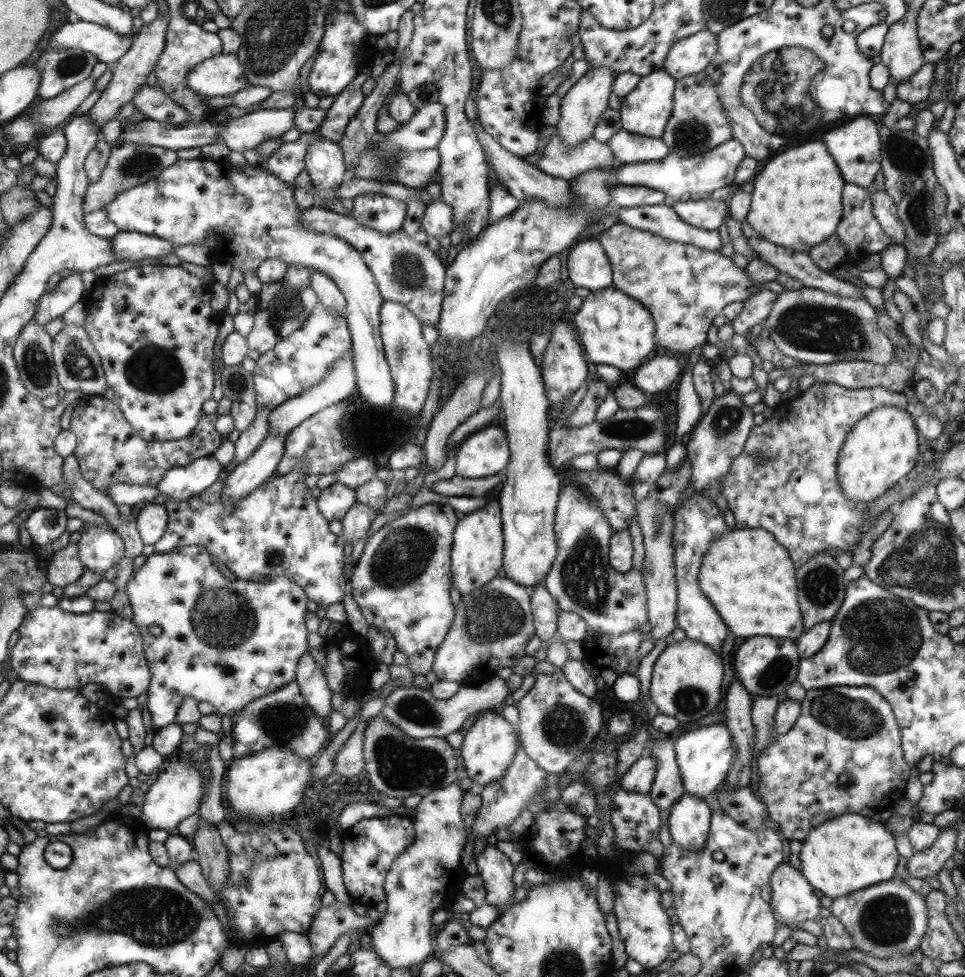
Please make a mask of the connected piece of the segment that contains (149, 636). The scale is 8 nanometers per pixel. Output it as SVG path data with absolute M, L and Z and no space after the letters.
M186 546L184 549L163 552L162 554L149 555L140 568L131 576L128 583L128 594L130 595L132 606L134 607L133 621L139 629L143 631L144 646L146 647L147 659L151 671L151 685L147 689L148 701L147 707L150 711L152 728L154 731L163 729L171 725L176 720L179 706L189 696L198 702L209 702L217 709L216 714L222 717L224 715L232 716L238 714L249 702L263 697L273 690L284 687L296 680L296 669L298 668L299 658L309 649L307 636L306 604L310 598L303 587L288 578L286 575L276 575L270 577L267 581L245 581L236 579L230 581L224 577L210 559L210 553L202 546Z

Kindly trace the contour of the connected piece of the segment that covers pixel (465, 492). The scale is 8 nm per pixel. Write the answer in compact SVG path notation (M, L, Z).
M460 476L450 480L440 480L430 488L432 492L452 496L486 496L490 490L494 490L502 482L502 476L492 476L482 479L466 479Z

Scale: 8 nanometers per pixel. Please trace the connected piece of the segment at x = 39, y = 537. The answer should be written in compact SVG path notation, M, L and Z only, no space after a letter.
M38 508L27 519L28 532L32 534L35 545L48 547L68 532L70 518L65 510L58 508Z

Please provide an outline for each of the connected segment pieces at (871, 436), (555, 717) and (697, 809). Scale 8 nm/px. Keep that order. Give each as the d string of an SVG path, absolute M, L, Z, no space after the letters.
M880 407L858 422L839 454L839 486L852 502L873 502L916 466L920 446L912 417L896 407Z
M559 669L554 674L536 674L534 686L515 706L519 710L517 729L521 747L547 774L562 774L570 762L591 748L606 724L600 704L572 687Z
M685 793L669 812L669 832L680 848L702 852L707 846L710 828L708 801Z

